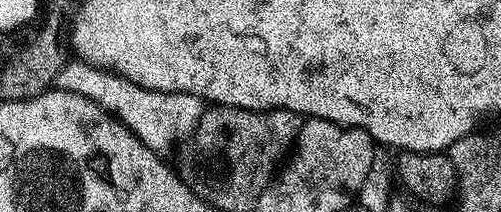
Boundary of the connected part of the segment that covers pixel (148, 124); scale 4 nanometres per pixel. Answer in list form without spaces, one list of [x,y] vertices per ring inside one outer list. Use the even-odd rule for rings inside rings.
[[[80,57],[70,58],[59,73],[55,87],[59,91],[79,93],[93,103],[98,103],[128,131],[135,133],[135,137],[139,137],[143,145],[158,153],[171,150],[180,139],[188,140],[203,114],[202,100],[193,95],[145,89],[143,85],[137,85],[131,79],[125,79],[114,71],[106,71],[105,68],[97,67],[96,64],[86,62]]]

